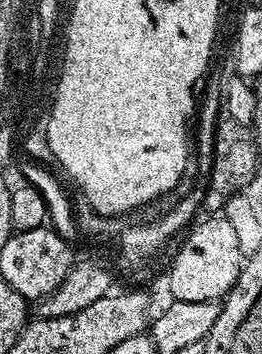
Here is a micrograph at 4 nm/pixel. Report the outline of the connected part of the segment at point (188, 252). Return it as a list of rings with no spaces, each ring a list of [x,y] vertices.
[[[222,217],[206,218],[210,219],[204,220],[203,223],[195,222],[185,232],[186,240],[183,241],[182,248],[175,253],[174,260],[170,263],[170,291],[174,299],[209,303],[221,300],[234,288],[234,282],[242,272],[244,262],[242,239],[238,236],[233,221],[218,219]]]

